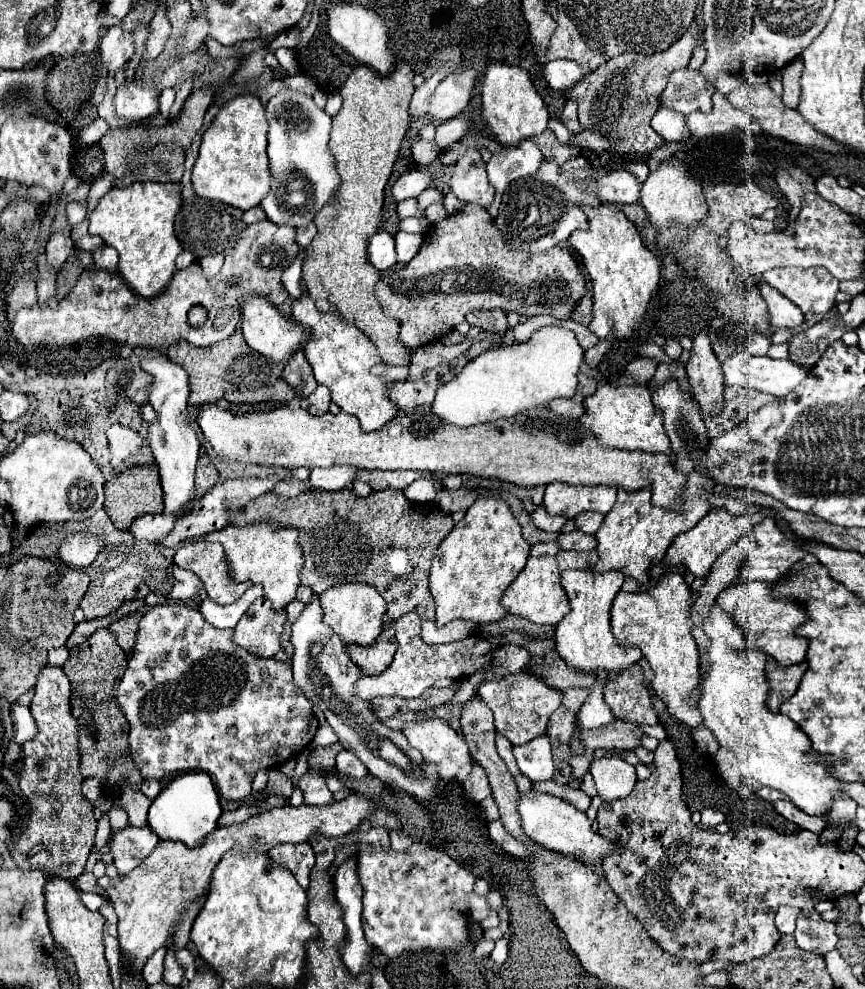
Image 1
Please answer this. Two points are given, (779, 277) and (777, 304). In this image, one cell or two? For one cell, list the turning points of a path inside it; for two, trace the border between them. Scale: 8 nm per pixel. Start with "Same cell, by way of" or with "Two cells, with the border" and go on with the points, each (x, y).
Two cells, with the border (761, 276), (770, 286), (776, 288), (778, 292), (781, 292), (788, 300), (796, 304), (804, 313)

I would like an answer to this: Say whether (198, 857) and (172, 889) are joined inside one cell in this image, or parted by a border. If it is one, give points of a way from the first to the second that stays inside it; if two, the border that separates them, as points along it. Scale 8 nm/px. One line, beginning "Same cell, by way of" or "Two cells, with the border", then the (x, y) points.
Same cell, by way of (182, 867)

